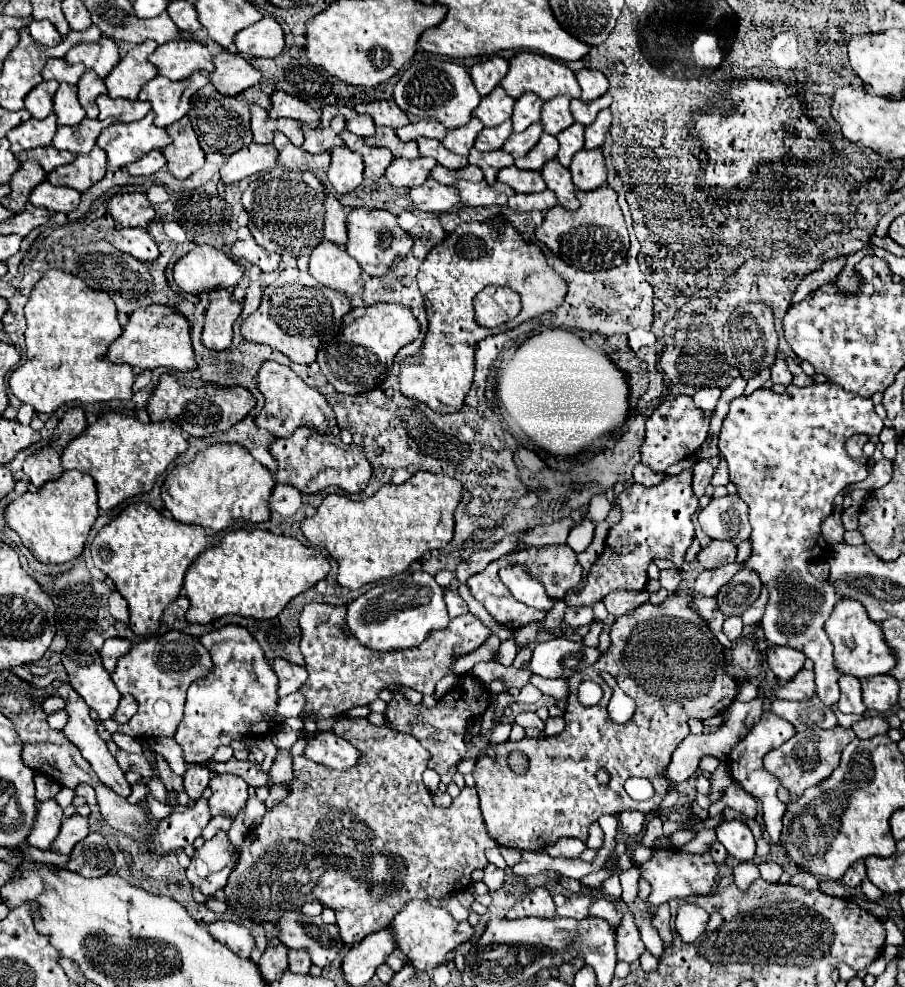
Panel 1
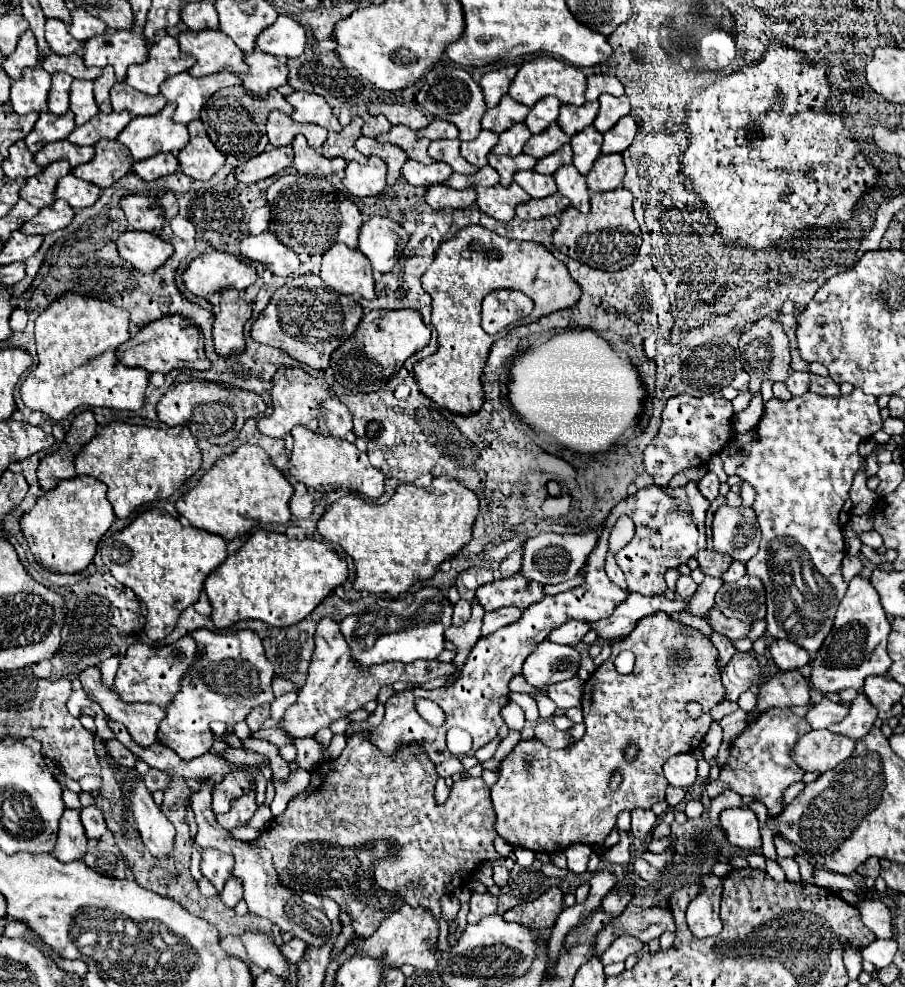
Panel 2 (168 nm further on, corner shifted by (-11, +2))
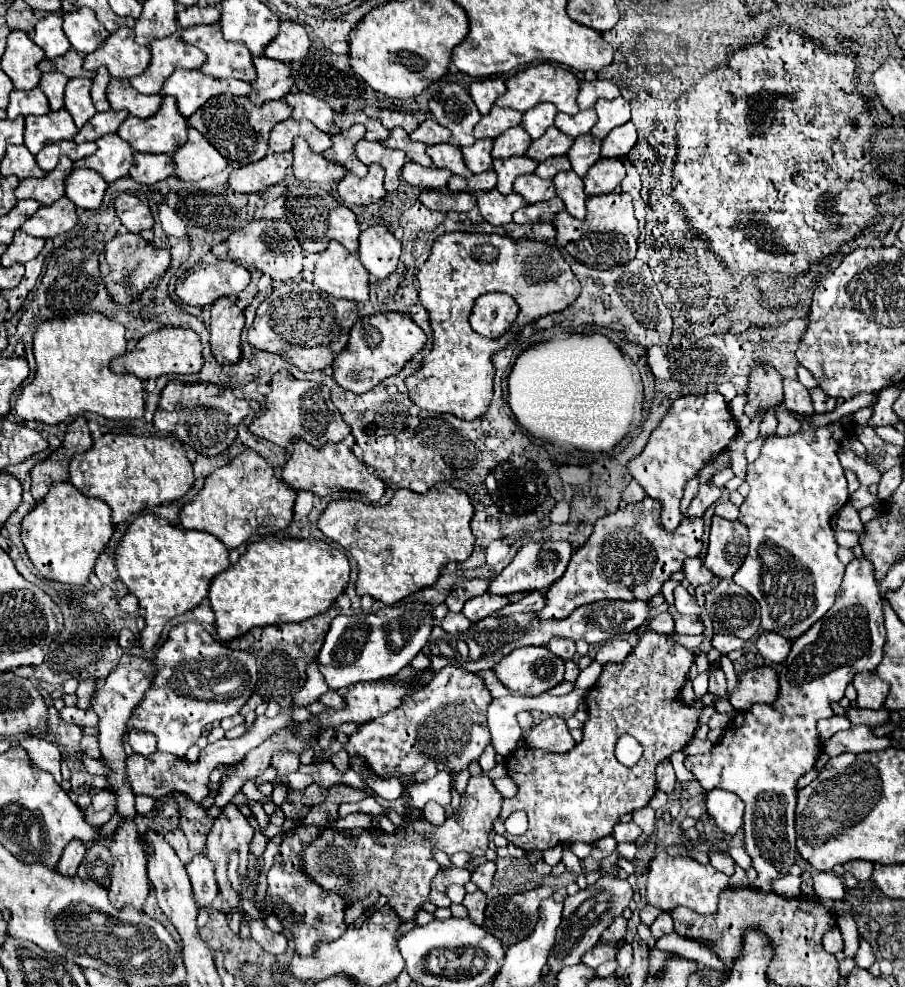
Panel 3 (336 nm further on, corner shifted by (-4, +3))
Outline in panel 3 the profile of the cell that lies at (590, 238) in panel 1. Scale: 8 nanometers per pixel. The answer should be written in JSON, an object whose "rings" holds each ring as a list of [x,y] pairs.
{"rings":[[[626,193],[588,197],[586,219],[576,219],[570,217],[570,213],[562,211],[554,219],[554,227],[556,227],[556,243],[590,269],[614,269],[614,265],[624,265],[636,255],[640,231],[632,209],[632,197]]]}

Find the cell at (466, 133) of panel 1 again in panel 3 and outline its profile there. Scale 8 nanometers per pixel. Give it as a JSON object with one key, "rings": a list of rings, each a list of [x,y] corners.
{"rings":[[[478,139],[474,145],[462,147],[460,151],[462,151],[464,163],[472,173],[482,173],[492,167],[492,155],[490,155],[492,139]]]}

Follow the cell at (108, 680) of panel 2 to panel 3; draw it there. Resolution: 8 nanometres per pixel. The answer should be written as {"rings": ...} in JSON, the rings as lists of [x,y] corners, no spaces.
{"rings":[[[88,677],[88,679],[80,681],[78,691],[76,691],[76,695],[78,695],[78,707],[80,709],[86,709],[86,707],[90,709],[90,697],[94,695],[96,685],[98,685],[98,679],[94,679],[94,677]]]}

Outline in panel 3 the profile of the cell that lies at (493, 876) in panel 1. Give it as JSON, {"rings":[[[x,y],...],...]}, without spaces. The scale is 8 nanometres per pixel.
{"rings":[[[486,861],[484,865],[480,865],[480,867],[472,873],[472,881],[480,887],[480,891],[488,893],[488,891],[492,889],[492,879],[494,879],[494,873],[496,873],[496,863]]]}

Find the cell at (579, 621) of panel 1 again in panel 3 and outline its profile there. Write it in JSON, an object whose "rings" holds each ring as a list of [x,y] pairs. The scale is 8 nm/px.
{"rings":[[[554,637],[554,639],[550,639],[550,641],[548,641],[548,649],[550,649],[552,653],[556,653],[558,657],[562,657],[564,661],[572,659],[574,653],[576,653],[574,641],[570,641],[570,639],[562,639],[562,637]]]}

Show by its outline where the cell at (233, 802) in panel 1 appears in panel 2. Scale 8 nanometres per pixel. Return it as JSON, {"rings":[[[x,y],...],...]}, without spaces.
{"rings":[[[247,794],[245,798],[237,798],[237,802],[233,802],[233,806],[231,806],[231,810],[227,814],[219,814],[217,816],[217,822],[225,830],[241,828],[241,826],[245,826],[253,818],[255,810],[257,810],[255,794]]]}

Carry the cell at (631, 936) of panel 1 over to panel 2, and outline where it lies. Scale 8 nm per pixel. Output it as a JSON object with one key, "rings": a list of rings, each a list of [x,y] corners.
{"rings":[[[619,936],[601,956],[599,960],[607,966],[607,964],[613,964],[613,962],[625,962],[625,958],[629,954],[637,954],[639,950],[643,948],[643,944],[633,938],[633,936]]]}

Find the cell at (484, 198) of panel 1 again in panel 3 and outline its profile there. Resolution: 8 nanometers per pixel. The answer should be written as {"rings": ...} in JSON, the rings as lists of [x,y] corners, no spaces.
{"rings":[[[498,189],[490,191],[474,191],[472,193],[478,201],[480,215],[490,223],[490,225],[506,225],[512,221],[512,213],[516,209],[522,209],[526,205],[524,197],[512,191],[510,195],[498,193]]]}

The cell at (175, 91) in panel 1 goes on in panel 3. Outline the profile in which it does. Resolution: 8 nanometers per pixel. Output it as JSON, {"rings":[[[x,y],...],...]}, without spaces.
{"rings":[[[176,69],[164,83],[162,95],[172,95],[178,101],[178,111],[188,119],[204,101],[214,95],[230,91],[232,95],[248,95],[252,91],[250,83],[240,79],[216,79],[200,71]]]}

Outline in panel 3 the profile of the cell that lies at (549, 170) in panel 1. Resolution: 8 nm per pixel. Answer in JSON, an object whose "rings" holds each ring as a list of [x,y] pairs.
{"rings":[[[570,169],[570,171],[560,171],[554,177],[556,185],[556,195],[564,201],[566,211],[574,215],[576,219],[584,219],[586,215],[586,193],[584,193],[584,183],[582,179]]]}

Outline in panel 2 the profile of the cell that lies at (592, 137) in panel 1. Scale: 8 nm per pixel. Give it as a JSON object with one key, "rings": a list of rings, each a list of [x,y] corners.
{"rings":[[[625,116],[621,124],[613,126],[613,130],[609,130],[603,136],[605,138],[603,140],[603,154],[613,154],[613,152],[621,154],[621,152],[625,152],[631,146],[637,130],[639,130],[637,122],[631,116]]]}

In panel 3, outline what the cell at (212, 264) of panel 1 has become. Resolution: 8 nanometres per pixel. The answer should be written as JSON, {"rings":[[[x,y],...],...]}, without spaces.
{"rings":[[[216,261],[214,265],[196,263],[176,281],[176,295],[186,305],[206,307],[222,295],[236,297],[248,281],[248,269],[234,261]]]}

